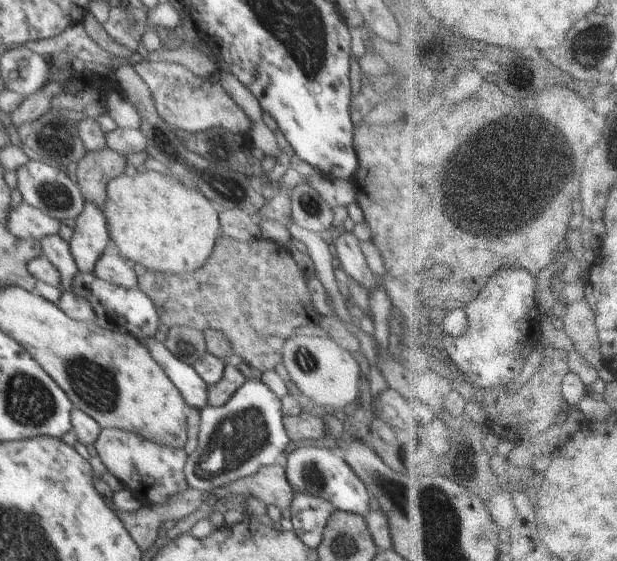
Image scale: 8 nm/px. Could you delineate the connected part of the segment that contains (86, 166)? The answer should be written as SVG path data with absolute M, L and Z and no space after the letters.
M107 146L97 151L86 151L78 161L77 181L85 201L97 205L103 211L107 201L107 183L120 175L126 166L126 156L111 151Z

